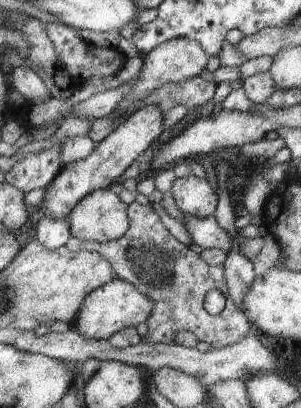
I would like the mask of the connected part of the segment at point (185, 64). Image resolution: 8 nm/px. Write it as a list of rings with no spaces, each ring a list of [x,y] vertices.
[[[175,38],[162,43],[155,50],[144,56],[144,66],[137,76],[138,81],[136,81],[136,85],[130,87],[130,91],[120,99],[120,103],[118,103],[118,106],[112,113],[112,119],[120,117],[124,113],[128,116],[130,107],[134,107],[144,97],[150,97],[152,91],[156,91],[158,87],[162,87],[166,83],[180,84],[184,81],[189,81],[192,77],[200,76],[200,73],[206,70],[208,60],[208,53],[204,50],[204,47],[200,46],[198,41],[187,38]]]

